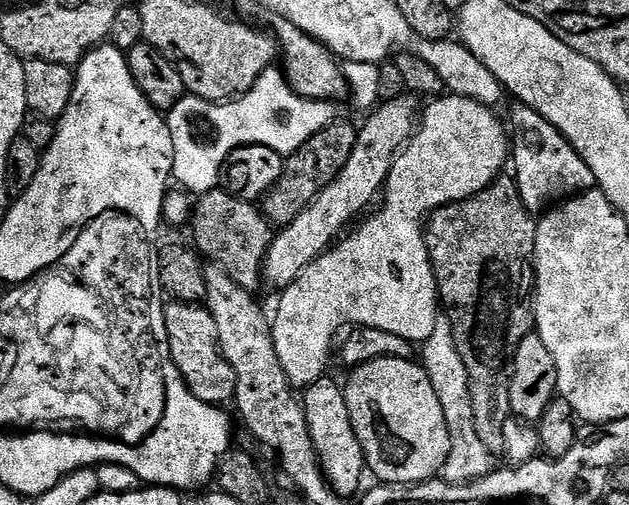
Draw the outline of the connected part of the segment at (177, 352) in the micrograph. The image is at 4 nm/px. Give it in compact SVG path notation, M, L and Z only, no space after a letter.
M170 303L165 306L165 310L165 344L168 346L168 357L180 371L184 383L190 388L190 393L209 405L222 407L227 404L225 401L233 402L236 375L222 356L216 323L210 310L198 303Z

